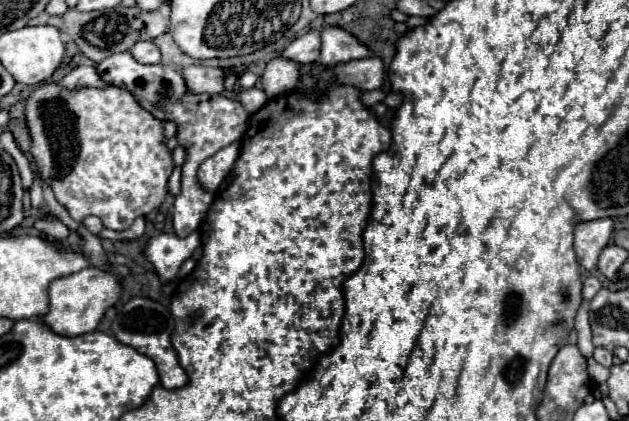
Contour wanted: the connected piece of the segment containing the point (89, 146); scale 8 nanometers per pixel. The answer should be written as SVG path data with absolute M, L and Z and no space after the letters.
M45 84L41 88L37 88L29 98L27 98L27 106L25 106L25 118L27 118L27 126L29 126L29 132L31 132L31 154L41 170L41 176L43 176L43 182L47 182L53 192L55 192L55 198L67 208L67 212L71 214L73 220L81 222L85 216L99 216L103 226L109 228L109 230L127 230L133 220L137 216L143 214L141 208L145 208L147 204L147 214L153 212L155 208L159 208L169 190L167 190L167 182L169 182L169 176L173 172L173 154L171 150L167 148L165 144L165 134L163 134L163 122L159 118L153 118L153 114L149 114L149 110L145 110L127 90L121 90L121 88L115 88L115 86L109 86L105 90L99 90L99 88L83 88L83 90L65 90L61 88L59 84Z

